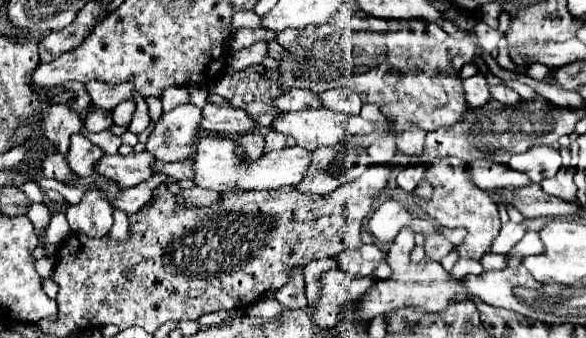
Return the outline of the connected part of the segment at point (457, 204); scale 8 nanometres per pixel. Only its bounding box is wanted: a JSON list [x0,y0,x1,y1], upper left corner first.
[414,165,500,259]

